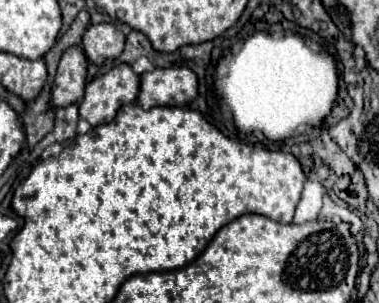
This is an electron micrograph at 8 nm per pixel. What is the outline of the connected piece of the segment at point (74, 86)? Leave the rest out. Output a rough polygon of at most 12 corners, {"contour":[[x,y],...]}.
{"contour":[[81,45],[63,53],[53,81],[55,107],[83,99],[89,61]]}

